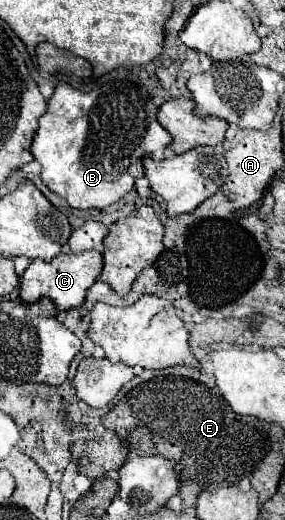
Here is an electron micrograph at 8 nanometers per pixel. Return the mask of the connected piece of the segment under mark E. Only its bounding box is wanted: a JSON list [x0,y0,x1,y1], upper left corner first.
[105,375,269,501]

